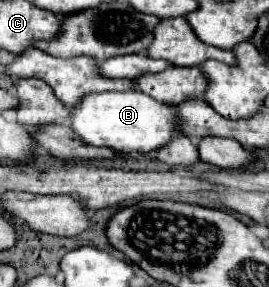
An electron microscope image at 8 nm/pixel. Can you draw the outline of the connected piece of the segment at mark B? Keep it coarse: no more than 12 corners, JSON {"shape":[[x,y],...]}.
{"shape":[[139,89],[89,93],[71,107],[87,145],[153,153],[173,107]]}

